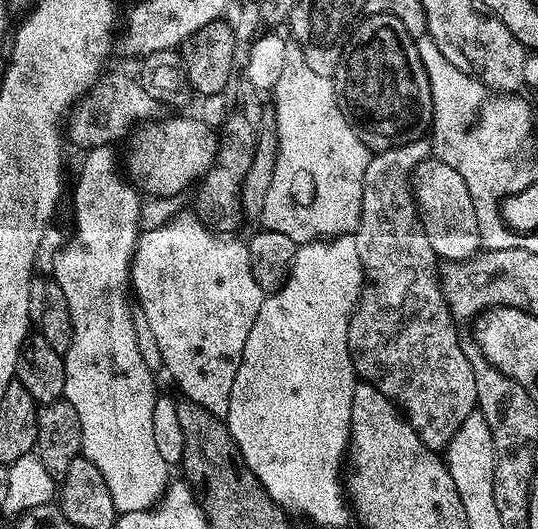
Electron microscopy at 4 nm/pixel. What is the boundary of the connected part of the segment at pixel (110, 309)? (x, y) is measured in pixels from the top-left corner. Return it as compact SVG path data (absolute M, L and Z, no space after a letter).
M113 145L84 150L85 158L81 161L81 170L73 185L73 238L58 251L53 261L52 280L61 288L63 295L67 295L67 307L71 307L73 339L71 347L63 354L63 397L81 417L82 454L95 463L99 471L103 471L103 479L107 479L107 488L111 491L111 499L115 499L118 511L130 513L151 509L161 500L171 480L171 467L155 449L152 416L158 394L153 373L141 354L141 341L137 338L137 325L133 322L135 309L131 304L133 252L139 236L137 220L141 217L142 194L123 172L122 162L121 165L117 162L115 150Z

